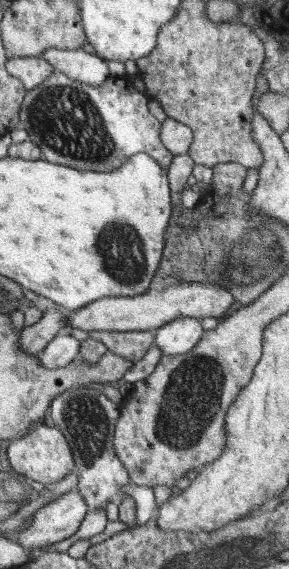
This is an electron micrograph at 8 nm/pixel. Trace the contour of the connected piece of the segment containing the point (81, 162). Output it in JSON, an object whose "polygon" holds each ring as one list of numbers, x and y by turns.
{"polygon":[[53,71,44,83,26,93,21,105,20,123,28,132,29,140,40,148,42,159,82,171,112,171,122,167,137,153,153,156,168,170,175,156,169,148,160,143,160,121,150,113,148,99,144,97,144,93,140,95,136,89,130,89,124,77,110,76,102,85,94,87,93,84,83,84,79,80,70,79,62,72]]}

